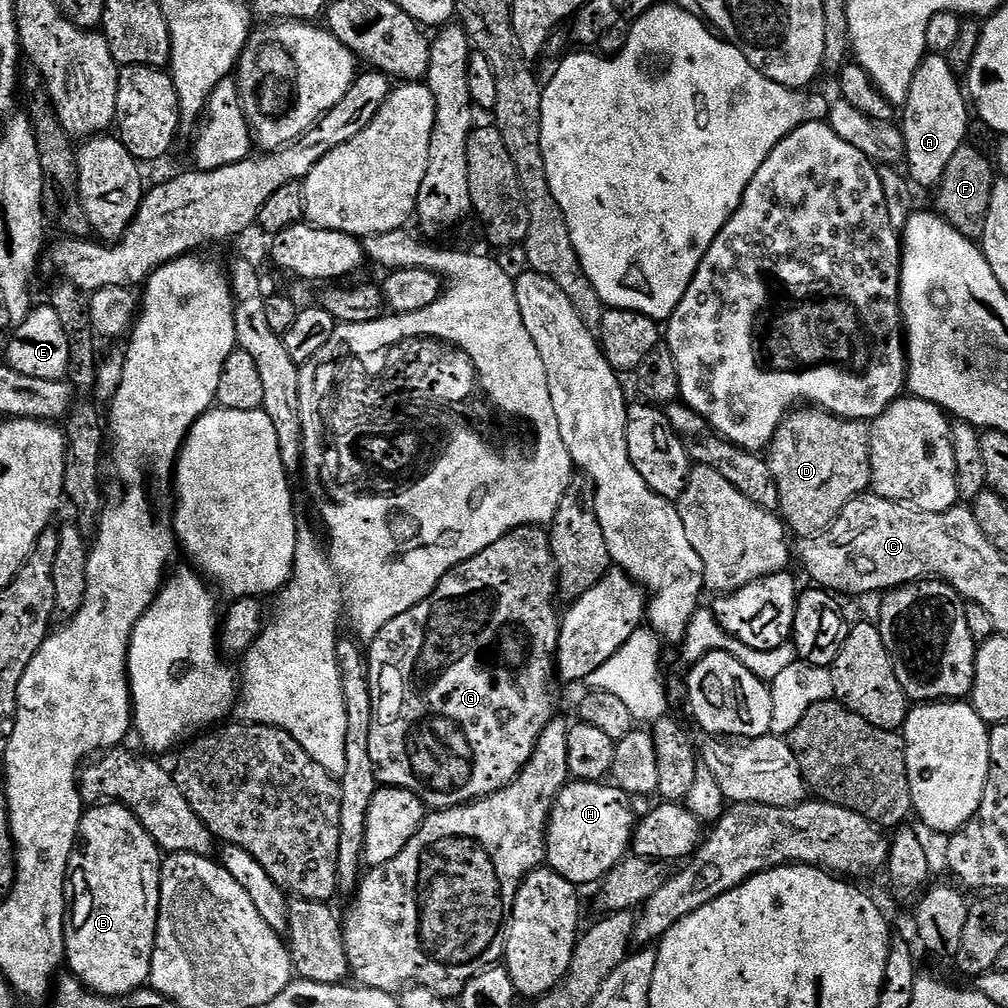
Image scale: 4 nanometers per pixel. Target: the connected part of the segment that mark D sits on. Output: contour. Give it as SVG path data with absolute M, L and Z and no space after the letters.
M815 406L797 407L784 417L766 449L766 459L774 482L778 482L779 515L793 533L797 532L797 537L826 531L848 503L869 491L869 431L863 420L844 420Z

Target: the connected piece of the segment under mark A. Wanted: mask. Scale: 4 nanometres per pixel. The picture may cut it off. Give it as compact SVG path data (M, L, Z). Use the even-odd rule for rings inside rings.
M928 54L921 64L917 64L902 112L907 175L917 189L935 189L942 174L946 174L946 166L950 166L950 158L954 158L954 154L958 154L960 147L967 141L970 123L970 104L961 77L950 70L947 55Z

